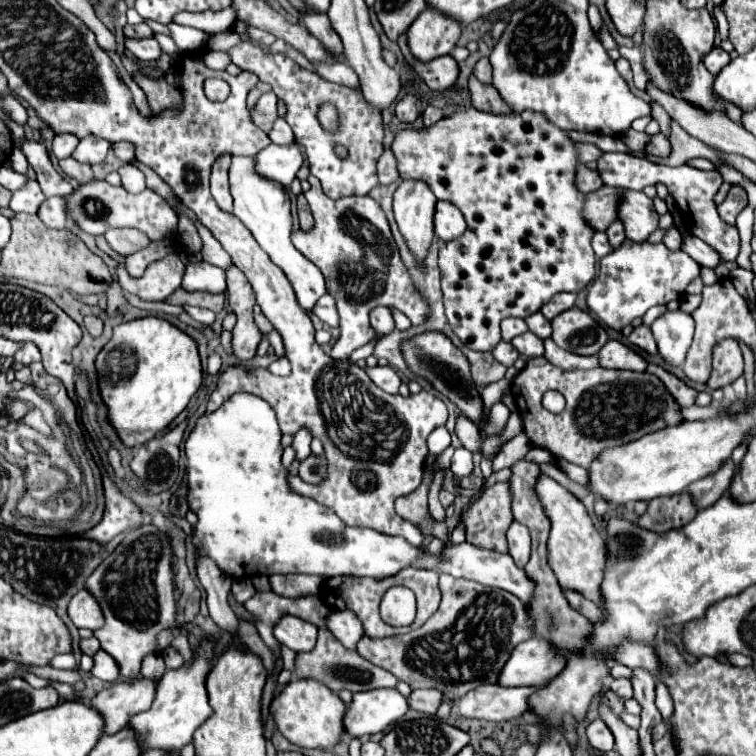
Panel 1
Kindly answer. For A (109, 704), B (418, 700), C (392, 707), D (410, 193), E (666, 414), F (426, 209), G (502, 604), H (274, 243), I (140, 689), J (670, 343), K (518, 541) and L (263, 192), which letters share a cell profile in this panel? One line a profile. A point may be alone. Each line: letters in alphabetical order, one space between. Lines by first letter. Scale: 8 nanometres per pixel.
A I
B
C
D F
E
G
H L
J
K

